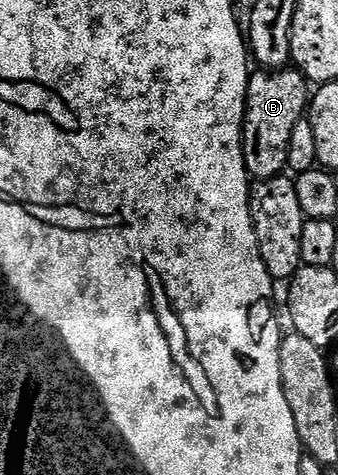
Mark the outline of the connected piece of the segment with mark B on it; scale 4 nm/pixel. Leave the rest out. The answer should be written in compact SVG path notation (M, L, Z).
M297 69L274 71L271 75L251 74L250 88L246 90L246 121L242 133L242 148L246 170L255 180L274 179L287 169L290 142L298 122L303 122L312 102L312 87L305 74Z

